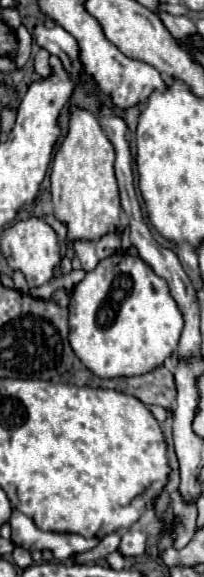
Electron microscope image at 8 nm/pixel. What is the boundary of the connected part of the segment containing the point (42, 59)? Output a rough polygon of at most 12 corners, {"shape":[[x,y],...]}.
{"shape":[[40,49],[35,57],[35,73],[47,77],[50,53]]}

